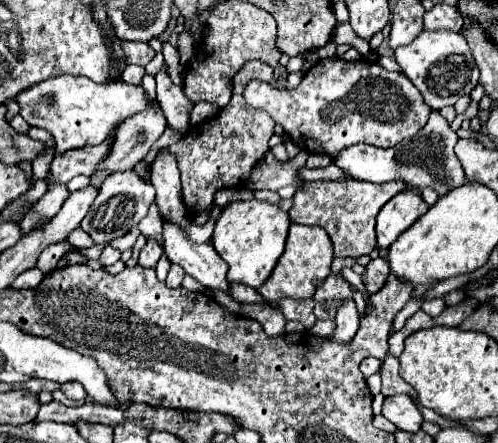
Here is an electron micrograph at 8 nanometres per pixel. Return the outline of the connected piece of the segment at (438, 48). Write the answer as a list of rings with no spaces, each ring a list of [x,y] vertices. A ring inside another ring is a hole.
[[[424,30],[412,44],[396,48],[396,62],[402,66],[412,84],[420,90],[424,102],[432,110],[454,106],[460,96],[470,94],[470,90],[478,84],[476,62],[472,60],[470,46],[460,32]]]

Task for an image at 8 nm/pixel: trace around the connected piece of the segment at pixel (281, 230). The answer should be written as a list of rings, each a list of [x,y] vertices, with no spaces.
[[[256,198],[248,202],[226,204],[216,222],[212,246],[220,254],[220,258],[230,266],[226,276],[228,282],[242,282],[246,286],[260,288],[284,252],[288,226],[290,218],[286,212],[280,210],[278,204],[262,202]]]

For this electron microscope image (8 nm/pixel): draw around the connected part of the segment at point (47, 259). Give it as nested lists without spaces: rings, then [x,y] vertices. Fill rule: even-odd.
[[[67,240],[57,242],[46,247],[38,257],[36,267],[44,274],[52,272],[56,269],[58,260],[68,252],[78,252],[79,249],[71,245]]]

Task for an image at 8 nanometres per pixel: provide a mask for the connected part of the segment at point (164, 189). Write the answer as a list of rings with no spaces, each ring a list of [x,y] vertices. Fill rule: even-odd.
[[[160,152],[152,162],[150,182],[156,188],[156,202],[160,208],[160,216],[168,216],[174,224],[188,226],[192,222],[184,202],[182,202],[182,186],[176,156],[170,152]]]

